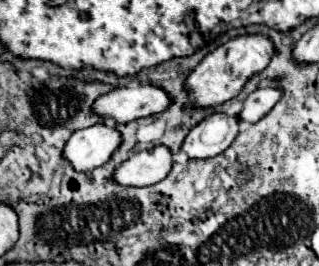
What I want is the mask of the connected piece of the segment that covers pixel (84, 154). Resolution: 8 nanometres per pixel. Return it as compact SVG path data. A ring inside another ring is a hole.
M95 124L73 132L63 148L63 158L71 162L75 172L89 172L103 166L115 148L121 144L121 134L111 124Z

